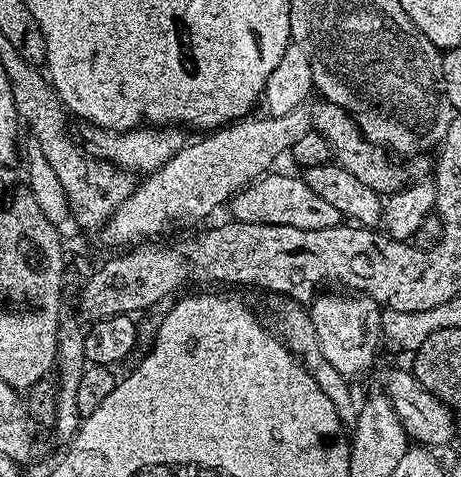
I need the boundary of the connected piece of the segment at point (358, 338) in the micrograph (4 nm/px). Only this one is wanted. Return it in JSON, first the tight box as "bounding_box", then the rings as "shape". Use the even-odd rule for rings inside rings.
{"bounding_box":[309,292,384,379],"shape":[[[320,292],[309,305],[313,328],[317,330],[317,343],[325,359],[329,359],[338,373],[345,378],[356,379],[374,363],[379,353],[379,341],[381,345],[384,340],[381,307],[370,299],[354,301],[351,297],[327,292]]]}

